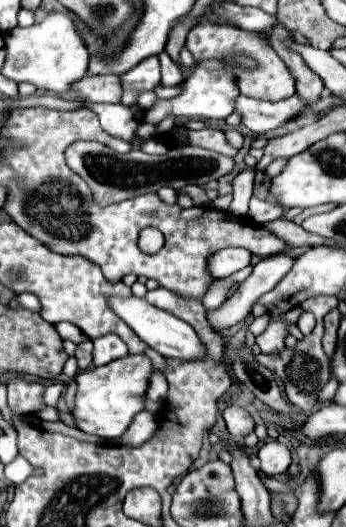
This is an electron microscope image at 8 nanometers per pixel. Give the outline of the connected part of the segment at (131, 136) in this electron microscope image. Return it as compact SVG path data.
M84 101L84 103L88 103L90 109L98 115L102 129L106 133L110 133L112 137L118 137L122 141L128 141L128 143L134 143L138 139L136 129L142 123L142 109L140 107L124 107L120 103L102 107L102 105L90 103L90 101Z

